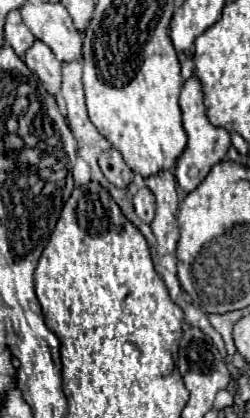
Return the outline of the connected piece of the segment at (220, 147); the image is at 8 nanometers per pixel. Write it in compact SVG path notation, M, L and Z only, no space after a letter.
M194 75L190 79L186 79L184 85L182 85L180 107L182 107L184 129L186 129L186 135L188 135L188 147L182 153L182 157L178 159L178 165L174 169L174 175L176 175L176 181L182 185L182 189L186 193L190 193L192 189L196 189L200 185L200 181L208 175L208 171L226 157L226 149L230 147L230 135L228 135L226 129L214 127L210 123L210 119L206 115L206 107L204 107L202 85L200 85L200 81Z

